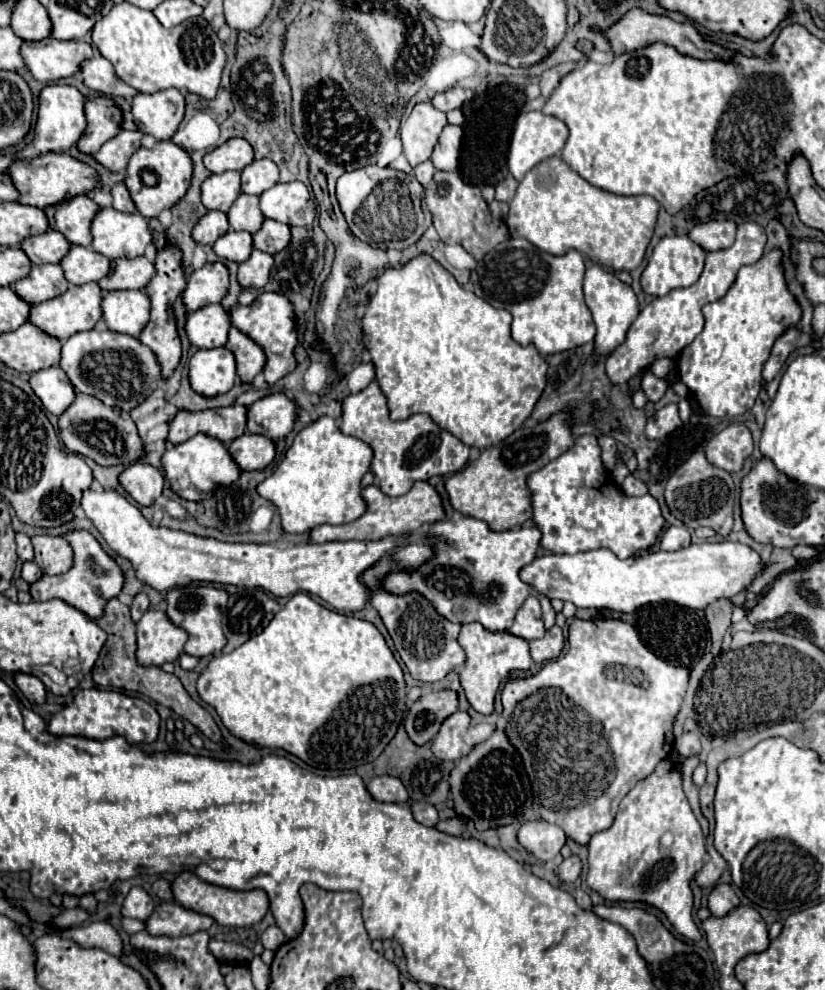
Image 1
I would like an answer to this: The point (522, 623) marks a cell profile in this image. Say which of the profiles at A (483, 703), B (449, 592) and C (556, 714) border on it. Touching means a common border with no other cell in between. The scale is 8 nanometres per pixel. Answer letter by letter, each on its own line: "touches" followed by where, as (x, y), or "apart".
A: touches (517, 636)
B: touches (519, 608)
C: apart

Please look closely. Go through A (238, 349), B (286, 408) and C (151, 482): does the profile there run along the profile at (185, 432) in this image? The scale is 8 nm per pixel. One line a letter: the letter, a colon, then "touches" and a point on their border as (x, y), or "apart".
A: apart
B: touches (246, 419)
C: apart

